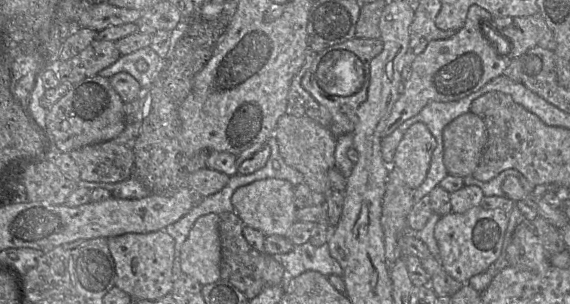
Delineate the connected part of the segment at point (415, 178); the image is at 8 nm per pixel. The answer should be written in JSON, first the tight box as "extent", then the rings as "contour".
{"extent":[393,123,436,190],"contour":[[[414,123],[399,142],[393,165],[402,176],[404,184],[414,190],[425,180],[436,140],[423,123]]]}

